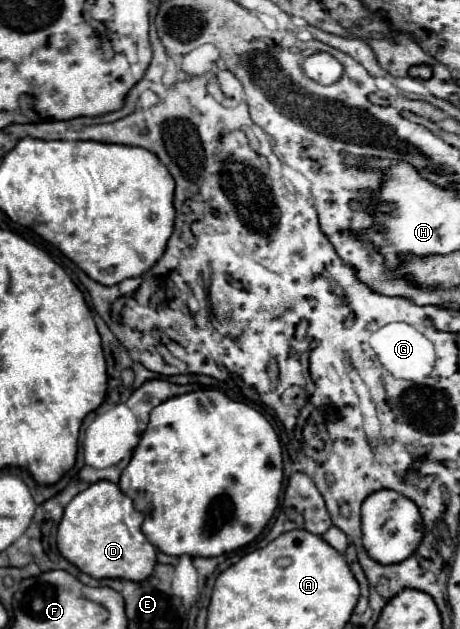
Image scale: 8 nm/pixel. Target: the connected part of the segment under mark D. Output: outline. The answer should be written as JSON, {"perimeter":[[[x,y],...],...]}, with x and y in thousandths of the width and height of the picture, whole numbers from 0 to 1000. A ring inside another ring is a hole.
{"perimeter":[[[209,765],[170,784],[139,809],[126,835],[126,873],[174,908],[209,921],[283,921],[313,924],[339,898],[339,873],[304,844],[313,819],[291,809],[283,790],[243,765]],[[287,854],[296,854],[300,863]]]}

